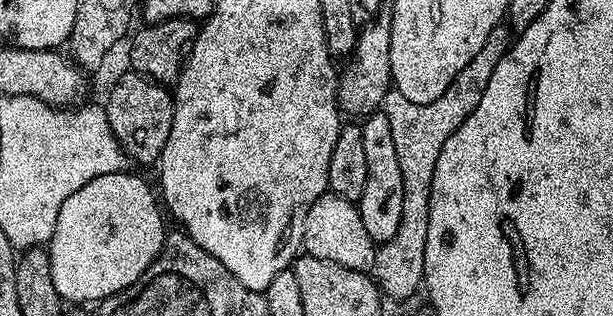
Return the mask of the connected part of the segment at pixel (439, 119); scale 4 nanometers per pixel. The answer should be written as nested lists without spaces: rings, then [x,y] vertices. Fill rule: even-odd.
[[[506,26],[495,27],[493,33],[485,37],[481,53],[477,53],[477,57],[473,57],[473,61],[469,61],[469,65],[457,73],[449,89],[445,89],[437,101],[429,101],[429,105],[417,105],[417,101],[409,101],[409,97],[394,89],[388,91],[383,99],[381,109],[389,117],[389,125],[393,128],[393,145],[397,148],[401,181],[405,185],[401,225],[397,225],[397,233],[393,233],[388,243],[378,244],[375,253],[373,278],[388,300],[407,299],[415,290],[420,290],[425,269],[425,237],[429,237],[429,197],[433,189],[433,169],[437,169],[437,157],[441,157],[445,141],[453,137],[465,117],[473,113],[477,101],[481,101],[481,93],[485,93],[485,85],[489,85],[489,77],[493,77],[493,69],[497,69],[497,61],[507,55],[512,42],[512,32]]]

